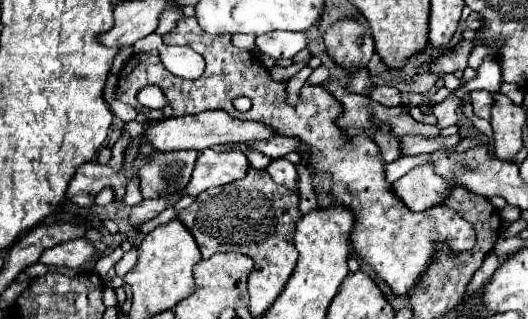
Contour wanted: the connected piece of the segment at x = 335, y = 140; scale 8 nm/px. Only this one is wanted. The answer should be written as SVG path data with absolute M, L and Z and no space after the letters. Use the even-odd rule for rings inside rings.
M183 17L177 21L177 27L163 37L165 45L187 45L203 55L207 61L205 73L199 79L187 81L181 77L173 77L165 65L161 63L161 57L157 51L149 53L137 53L133 55L123 71L119 73L119 85L117 85L117 99L123 103L129 103L139 111L139 103L135 99L137 91L145 85L159 85L169 105L163 109L143 109L143 115L149 121L169 119L201 113L209 109L223 109L231 113L237 119L253 119L263 121L279 135L285 137L299 137L303 145L309 147L309 157L305 163L313 167L315 173L329 171L333 175L333 195L339 203L351 207L359 219L355 225L355 231L351 235L353 251L375 269L377 277L383 279L395 295L409 295L421 277L427 273L431 263L437 257L437 243L445 243L451 247L453 253L469 251L475 245L475 231L473 227L459 217L453 209L445 205L431 207L423 213L411 211L391 189L391 185L385 179L385 163L381 161L381 151L377 143L371 137L357 135L347 137L339 127L335 127L335 115L339 115L339 103L323 91L321 85L311 87L303 85L301 89L301 101L297 107L289 107L285 101L285 83L275 83L269 77L269 71L255 61L257 57L249 51L241 51L231 45L231 35L209 35L205 33L195 17ZM245 95L251 99L253 107L247 113L239 113L233 107L233 101Z

